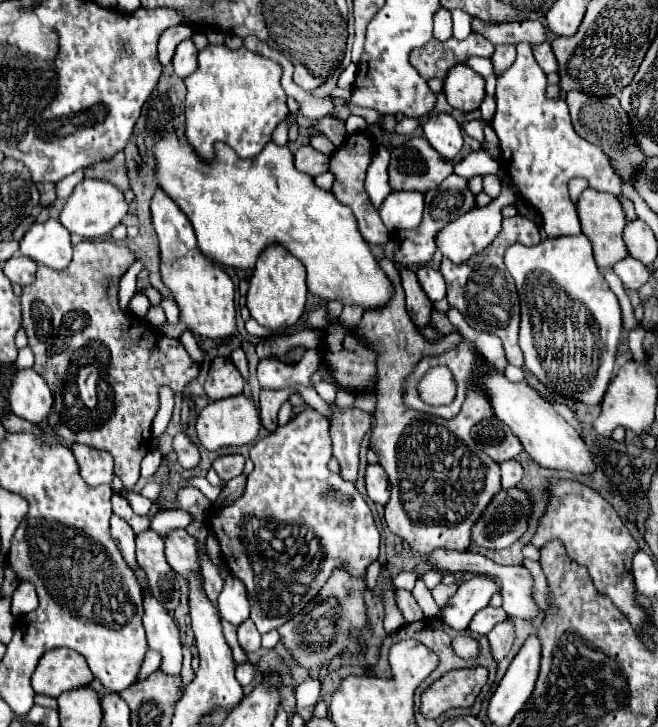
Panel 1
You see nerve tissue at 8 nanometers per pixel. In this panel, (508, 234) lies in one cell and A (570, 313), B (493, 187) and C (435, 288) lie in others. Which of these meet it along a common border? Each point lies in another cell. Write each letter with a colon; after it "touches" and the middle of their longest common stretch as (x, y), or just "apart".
A: touches (517, 293)
B: apart
C: touches (444, 281)

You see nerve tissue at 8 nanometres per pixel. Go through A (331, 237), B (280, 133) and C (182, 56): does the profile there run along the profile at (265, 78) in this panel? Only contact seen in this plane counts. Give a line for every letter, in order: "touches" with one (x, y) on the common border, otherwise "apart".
A: touches (226, 145)
B: touches (278, 125)
C: touches (196, 66)

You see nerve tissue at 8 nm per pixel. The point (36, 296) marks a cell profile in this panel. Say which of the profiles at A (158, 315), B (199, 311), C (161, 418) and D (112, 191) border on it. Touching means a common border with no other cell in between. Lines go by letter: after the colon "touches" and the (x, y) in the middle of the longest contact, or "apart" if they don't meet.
A: touches (150, 322)
B: touches (165, 334)
C: touches (159, 404)
D: touches (94, 238)

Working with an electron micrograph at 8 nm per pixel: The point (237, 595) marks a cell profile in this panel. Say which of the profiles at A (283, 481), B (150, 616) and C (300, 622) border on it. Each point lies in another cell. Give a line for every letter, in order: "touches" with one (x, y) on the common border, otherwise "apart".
A: touches (245, 590)
B: apart
C: apart

